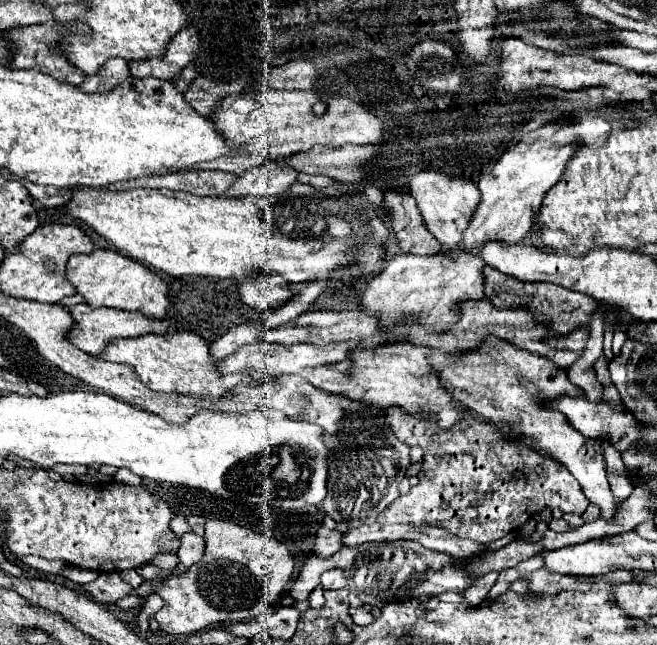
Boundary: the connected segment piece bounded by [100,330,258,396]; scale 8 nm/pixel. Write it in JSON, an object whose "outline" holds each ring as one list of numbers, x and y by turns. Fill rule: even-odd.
{"outline":[[180,330,180,332,166,332,166,334,144,334,138,338,120,338,120,340,112,340,104,352,100,354,100,358,108,360,108,362,120,362,120,364,128,364,136,370,140,382,144,386,148,386,150,390,156,392,176,392,176,394,202,394,202,396,232,396,234,388,244,384,244,386,258,386,258,382,254,378,250,378,250,374,222,374,218,370,218,360,214,360,214,356,210,354,210,344,200,338,194,332,188,330]]}

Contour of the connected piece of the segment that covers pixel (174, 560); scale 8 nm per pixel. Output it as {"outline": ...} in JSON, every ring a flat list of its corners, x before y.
{"outline":[[160,553,153,559,153,565,162,568,162,570,173,570,179,563,177,555]]}

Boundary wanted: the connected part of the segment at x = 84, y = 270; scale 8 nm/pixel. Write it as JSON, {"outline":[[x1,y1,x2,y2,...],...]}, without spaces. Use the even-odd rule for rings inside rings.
{"outline":[[94,250,90,254,76,254,68,260,68,280,76,286,76,292,86,298,86,304,100,308,120,308,120,310,140,310,152,318,164,318,170,306,170,286,156,276,150,268,134,262,112,250]]}

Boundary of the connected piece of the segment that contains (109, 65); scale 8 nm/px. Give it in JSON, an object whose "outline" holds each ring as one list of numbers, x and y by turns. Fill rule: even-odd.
{"outline":[[112,58,108,60,102,70,98,74,92,74,88,76,84,82,82,82,82,90,84,92,96,92,96,94,102,94,102,92,110,92,114,90,114,86,120,86,126,78,130,78,130,70,128,70,128,62,122,60,122,58]]}

